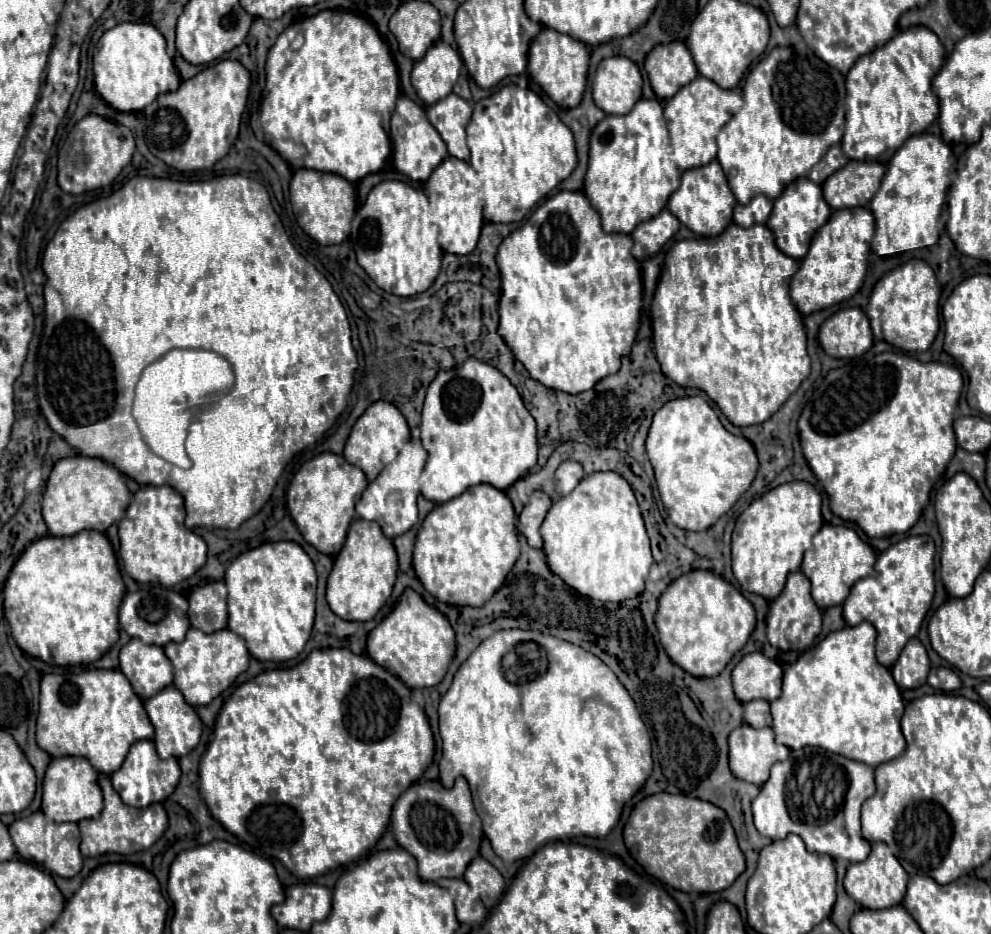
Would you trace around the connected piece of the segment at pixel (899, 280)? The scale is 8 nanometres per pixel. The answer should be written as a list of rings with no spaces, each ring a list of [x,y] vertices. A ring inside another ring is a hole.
[[[912,259],[892,269],[876,283],[866,307],[874,340],[885,341],[904,351],[928,351],[940,327],[938,299],[940,285],[928,263]]]

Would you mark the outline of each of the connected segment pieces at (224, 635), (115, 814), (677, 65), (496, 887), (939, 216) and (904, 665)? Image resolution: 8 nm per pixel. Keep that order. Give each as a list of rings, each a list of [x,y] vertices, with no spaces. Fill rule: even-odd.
[[[190,629],[182,643],[168,643],[164,651],[174,665],[174,687],[178,687],[180,693],[186,697],[186,703],[194,707],[208,705],[222,691],[226,691],[234,683],[234,679],[248,669],[250,661],[246,643],[228,629],[216,631],[212,635]]]
[[[108,777],[100,779],[100,787],[104,791],[104,809],[100,817],[96,819],[84,819],[80,821],[80,833],[82,833],[82,843],[80,851],[84,857],[100,857],[104,853],[122,853],[122,855],[132,855],[138,851],[150,849],[158,841],[158,837],[166,831],[168,817],[166,811],[160,803],[150,805],[148,809],[136,809],[128,807],[122,803],[120,795],[112,789],[112,783]]]
[[[672,41],[668,45],[656,45],[646,61],[644,71],[658,99],[666,101],[686,87],[694,77],[698,77],[694,59],[682,41]]]
[[[476,857],[468,865],[468,869],[464,873],[464,881],[470,885],[470,889],[482,899],[482,903],[488,909],[494,909],[494,905],[498,905],[498,901],[506,889],[504,877],[484,857]]]
[[[932,133],[910,137],[888,163],[888,171],[874,199],[870,211],[874,213],[874,237],[870,239],[870,253],[892,257],[938,241],[946,225],[946,191],[950,187],[950,169],[956,157],[948,143]]]
[[[918,637],[910,639],[902,649],[898,661],[892,665],[892,677],[902,689],[918,689],[926,683],[930,659]]]

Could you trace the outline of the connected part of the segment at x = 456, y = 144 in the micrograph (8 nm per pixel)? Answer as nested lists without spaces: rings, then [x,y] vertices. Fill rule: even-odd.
[[[454,93],[426,109],[426,115],[444,139],[448,153],[462,161],[470,159],[470,151],[466,145],[466,125],[470,121],[470,109],[472,105]]]

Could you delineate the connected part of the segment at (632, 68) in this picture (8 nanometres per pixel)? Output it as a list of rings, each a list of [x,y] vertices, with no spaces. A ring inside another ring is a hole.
[[[608,57],[598,65],[594,83],[592,83],[594,103],[608,115],[626,115],[642,97],[642,75],[638,67],[628,57]]]

